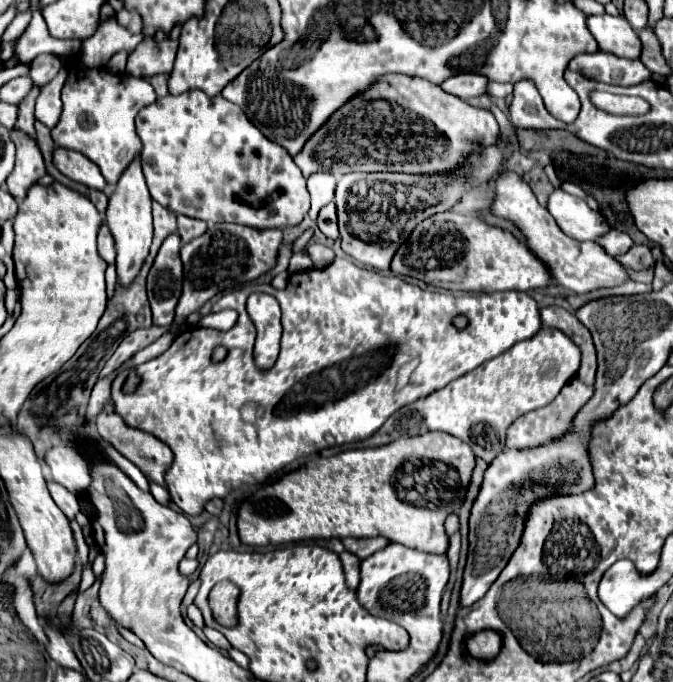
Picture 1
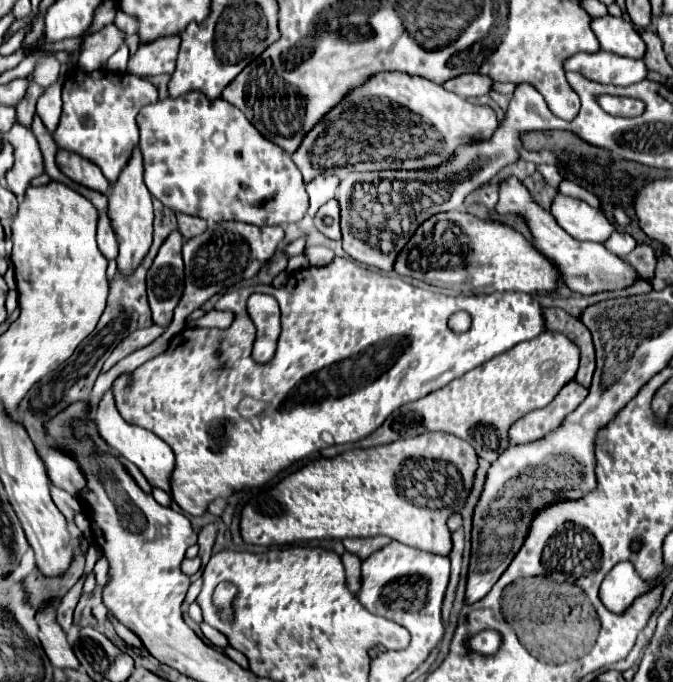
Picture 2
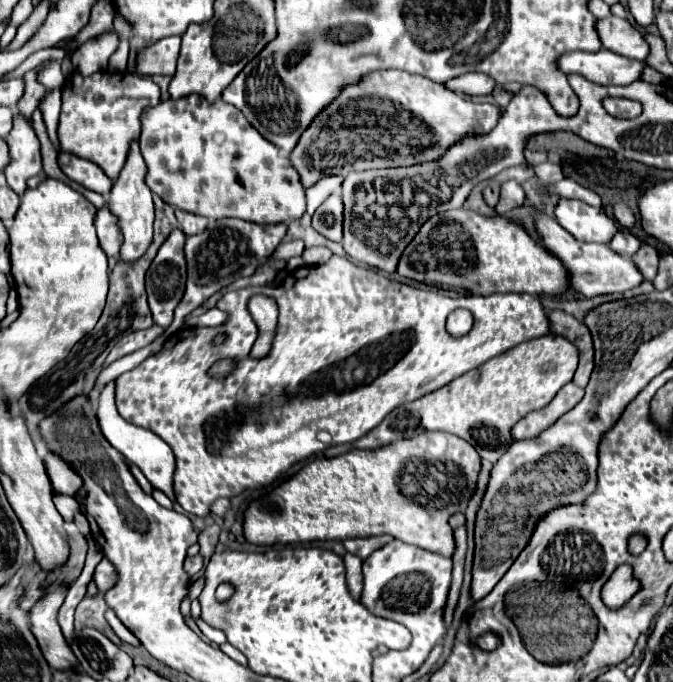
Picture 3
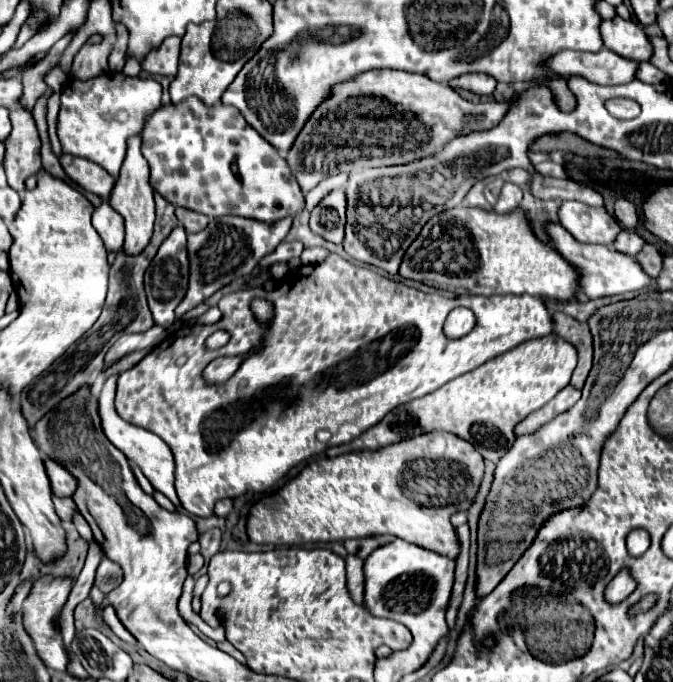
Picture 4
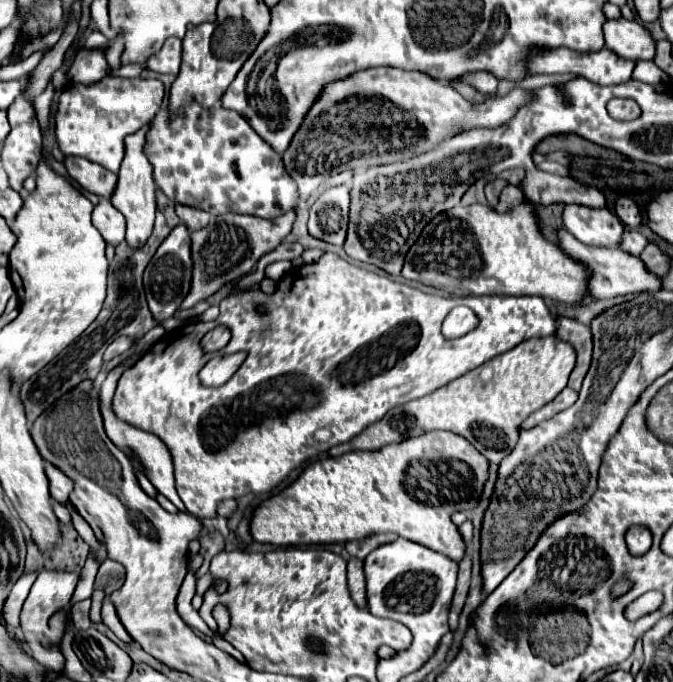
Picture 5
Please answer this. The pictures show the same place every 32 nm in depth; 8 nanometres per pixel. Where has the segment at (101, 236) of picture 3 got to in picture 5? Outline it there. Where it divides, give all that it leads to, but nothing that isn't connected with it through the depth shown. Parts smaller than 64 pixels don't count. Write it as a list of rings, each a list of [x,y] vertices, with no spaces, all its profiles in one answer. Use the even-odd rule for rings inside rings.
[[[102,198],[100,204],[94,208],[94,212],[92,212],[92,224],[96,226],[96,230],[100,230],[100,234],[102,234],[102,238],[104,238],[106,244],[112,244],[114,248],[116,248],[118,244],[122,244],[126,220],[124,220],[124,216],[120,216],[120,212],[110,204],[110,200]]]

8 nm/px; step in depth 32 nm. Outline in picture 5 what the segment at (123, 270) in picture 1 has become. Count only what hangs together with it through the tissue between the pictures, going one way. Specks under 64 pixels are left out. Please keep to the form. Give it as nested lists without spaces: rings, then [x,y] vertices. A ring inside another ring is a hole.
[[[148,126],[140,128],[136,134],[130,134],[126,138],[126,156],[118,174],[118,184],[116,190],[110,198],[112,206],[124,214],[126,218],[126,242],[132,250],[142,248],[148,242],[148,236],[152,234],[152,224],[154,224],[154,210],[156,210],[156,184],[152,180],[152,166],[148,158],[144,156],[144,136],[148,132]]]

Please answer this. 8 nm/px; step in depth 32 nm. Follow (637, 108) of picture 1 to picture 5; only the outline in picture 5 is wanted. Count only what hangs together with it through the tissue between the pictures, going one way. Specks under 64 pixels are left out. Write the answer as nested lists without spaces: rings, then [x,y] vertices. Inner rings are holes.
[[[612,98],[608,102],[608,112],[616,120],[634,120],[640,116],[640,106],[634,100],[626,98]]]

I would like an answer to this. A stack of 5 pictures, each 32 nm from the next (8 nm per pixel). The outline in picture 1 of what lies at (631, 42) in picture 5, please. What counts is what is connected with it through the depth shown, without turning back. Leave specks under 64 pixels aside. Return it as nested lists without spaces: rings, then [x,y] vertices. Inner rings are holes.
[[[596,14],[588,16],[588,30],[598,42],[602,52],[612,52],[620,58],[638,58],[642,44],[636,32],[622,16],[610,14]]]

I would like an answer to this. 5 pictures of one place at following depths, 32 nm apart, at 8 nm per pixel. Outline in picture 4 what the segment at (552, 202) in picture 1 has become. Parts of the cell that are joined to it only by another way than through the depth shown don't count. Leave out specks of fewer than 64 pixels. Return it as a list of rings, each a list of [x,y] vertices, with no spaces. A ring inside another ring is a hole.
[[[562,202],[558,210],[560,224],[580,242],[612,246],[620,232],[620,224],[604,210],[584,202]]]

